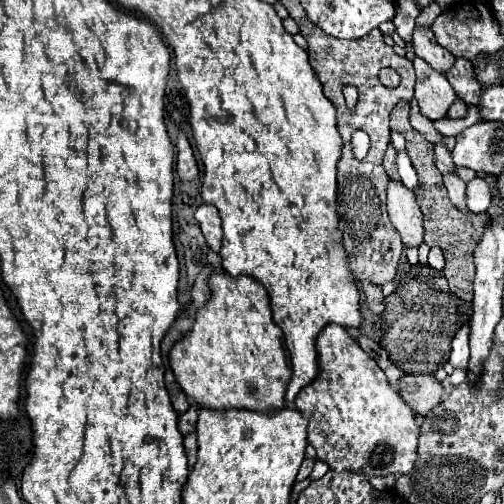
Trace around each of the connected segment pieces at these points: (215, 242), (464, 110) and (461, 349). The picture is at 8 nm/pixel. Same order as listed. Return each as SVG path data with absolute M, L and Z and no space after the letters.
M200 204L198 210L196 210L196 222L208 242L208 246L214 250L214 252L220 252L220 242L222 242L222 220L220 220L220 214L216 210L216 206L212 204Z
M456 96L454 104L448 110L448 118L466 118L466 114L468 114L468 106L464 104L464 100L460 96Z
M464 324L464 326L458 330L458 334L454 336L454 342L452 342L450 364L452 364L454 368L466 368L466 366L468 366L468 358L470 358L468 338L470 338L470 324Z

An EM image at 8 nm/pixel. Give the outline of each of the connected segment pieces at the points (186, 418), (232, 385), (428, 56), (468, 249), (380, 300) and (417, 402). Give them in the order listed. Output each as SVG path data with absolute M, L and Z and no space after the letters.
M192 406L192 408L188 408L186 414L180 416L180 432L182 432L184 436L190 434L190 432L194 432L194 428L196 428L196 420L198 420L198 408Z
M214 270L214 274L208 278L208 286L210 286L210 298L206 306L198 310L190 332L182 340L178 340L170 350L168 358L176 382L198 404L214 410L246 408L246 410L272 412L274 408L282 408L286 384L290 382L292 370L286 360L286 352L282 348L282 330L272 320L268 292L252 276L242 274L234 278L222 270Z
M414 26L412 48L422 60L426 60L434 70L438 70L442 74L448 72L454 64L454 56L446 54L446 50L442 50L442 46L438 46L434 42L434 34L432 34L430 26Z
M402 100L394 106L392 114L390 114L390 128L400 132L404 138L406 138L406 152L416 168L416 174L418 174L418 186L414 190L414 196L416 196L416 202L422 210L422 216L424 216L424 228L426 228L426 238L424 242L428 246L438 246L442 248L444 252L444 258L446 258L446 268L444 268L444 276L448 280L448 286L450 286L450 292L454 292L458 298L462 300L472 300L472 280L474 280L474 260L472 260L472 252L474 252L474 246L478 242L478 238L482 236L482 230L484 230L484 224L488 220L488 214L482 212L482 214L470 214L470 212L460 212L448 198L446 194L446 188L442 184L442 174L438 172L438 168L434 166L434 146L430 142L426 142L426 138L416 132L410 122L408 122L408 102Z
M362 282L364 294L366 294L366 304L374 314L382 314L384 312L384 294L382 288L372 284L372 282Z
M408 374L400 382L400 396L420 416L426 416L434 406L438 406L442 402L442 394L442 384L428 374Z

